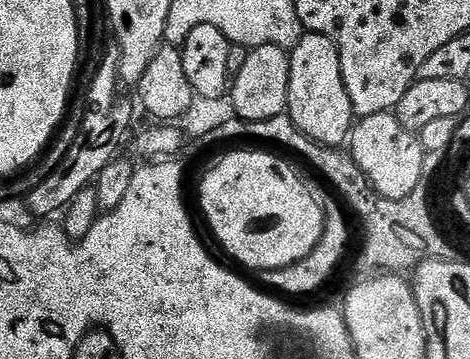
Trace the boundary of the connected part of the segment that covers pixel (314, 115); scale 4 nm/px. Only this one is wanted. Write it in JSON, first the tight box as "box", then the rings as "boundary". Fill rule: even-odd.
{"box":[286,32,356,148],"boundary":[[[307,32],[300,36],[298,44],[290,49],[289,55],[291,65],[286,115],[317,143],[327,144],[330,148],[346,145],[356,115],[345,90],[337,46],[328,36]]]}

